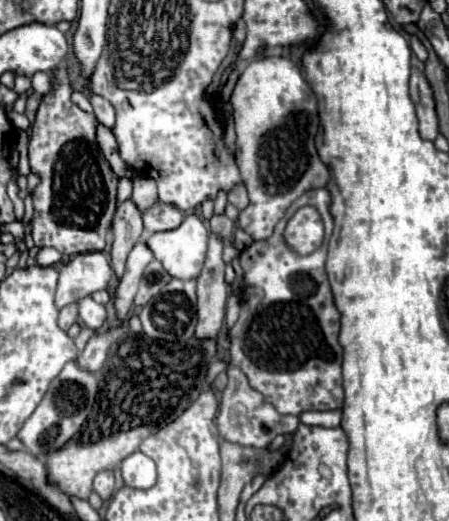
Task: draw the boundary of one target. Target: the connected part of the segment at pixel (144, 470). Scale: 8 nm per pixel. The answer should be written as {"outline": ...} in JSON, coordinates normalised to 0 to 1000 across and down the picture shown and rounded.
{"outline":[[[301,866],[269,889],[269,912],[274,927],[296,939],[336,939],[350,919],[341,885],[314,866]]]}

